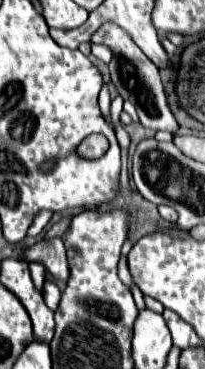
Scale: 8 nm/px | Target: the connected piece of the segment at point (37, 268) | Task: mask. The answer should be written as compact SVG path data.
M34 261L30 263L30 273L32 273L32 281L38 289L42 289L44 281L46 281L46 267L40 263L40 261Z

